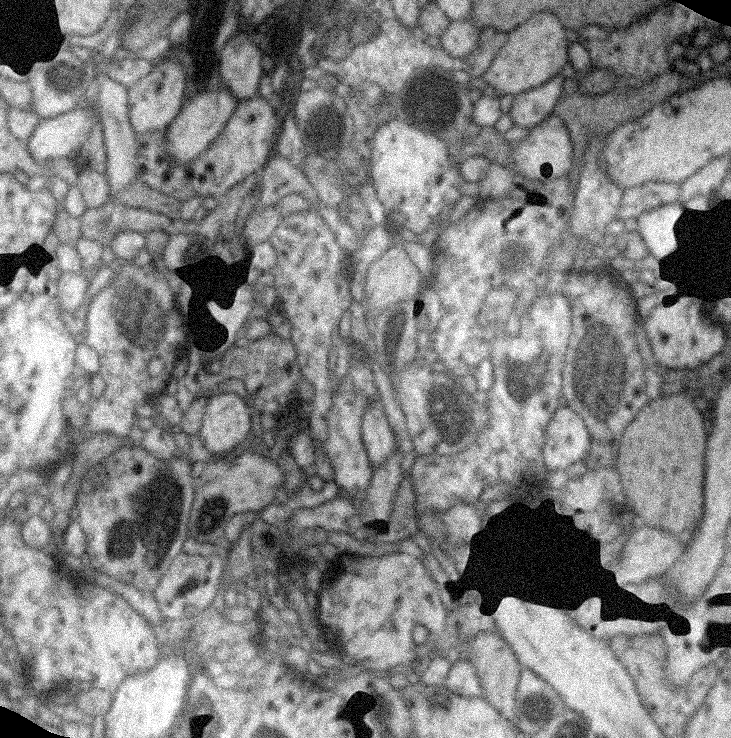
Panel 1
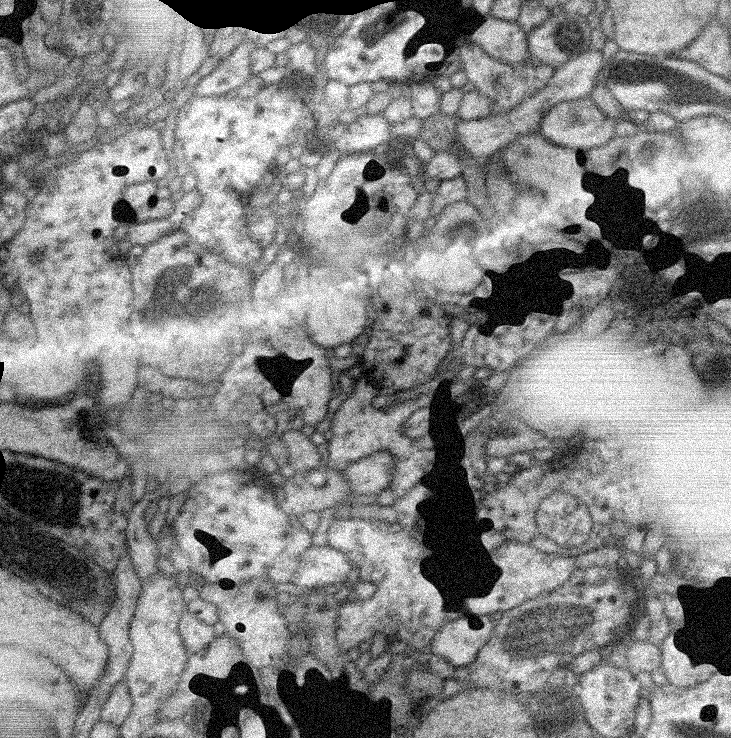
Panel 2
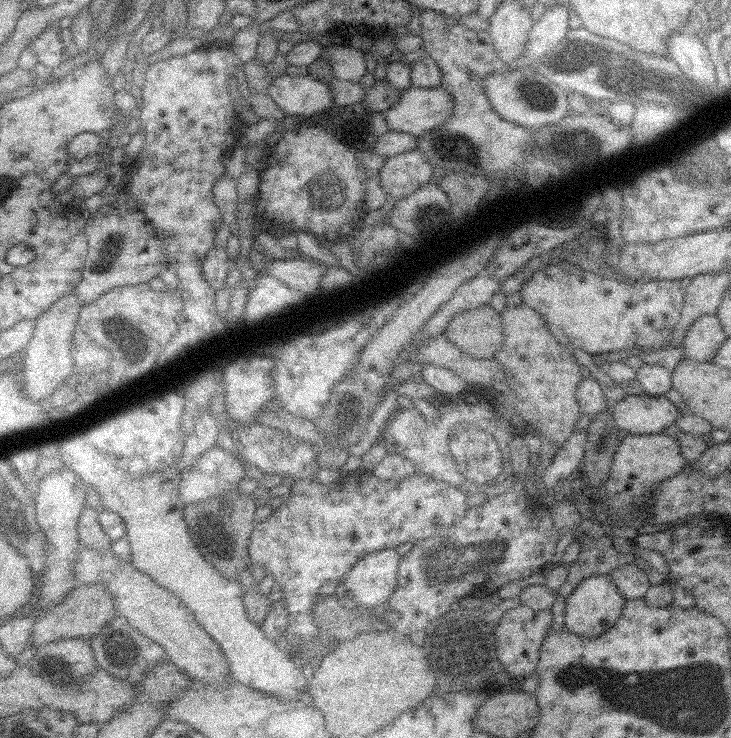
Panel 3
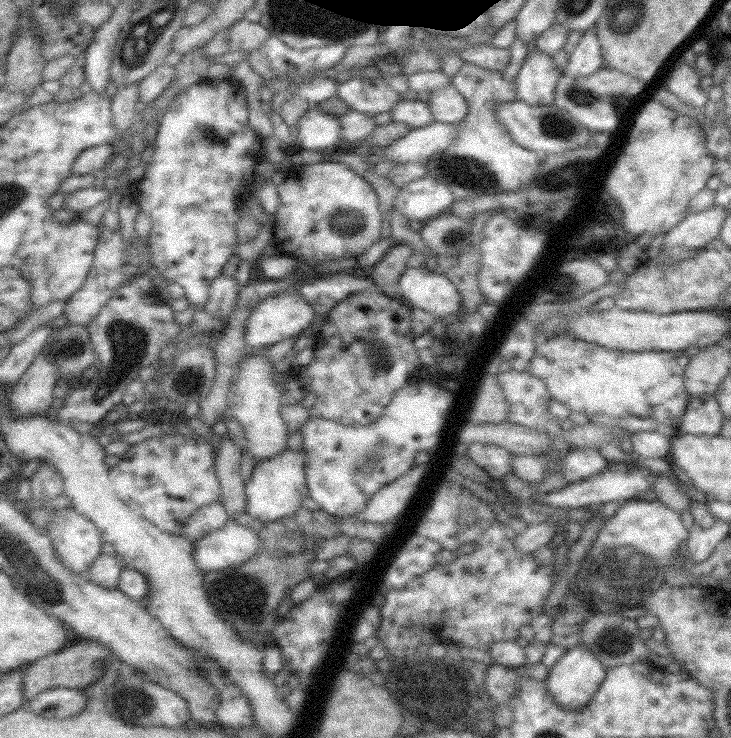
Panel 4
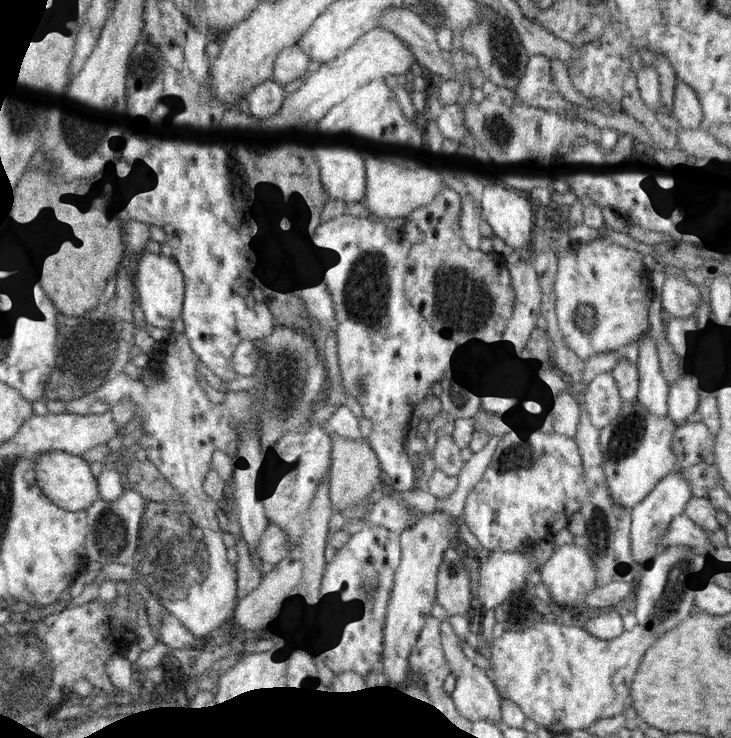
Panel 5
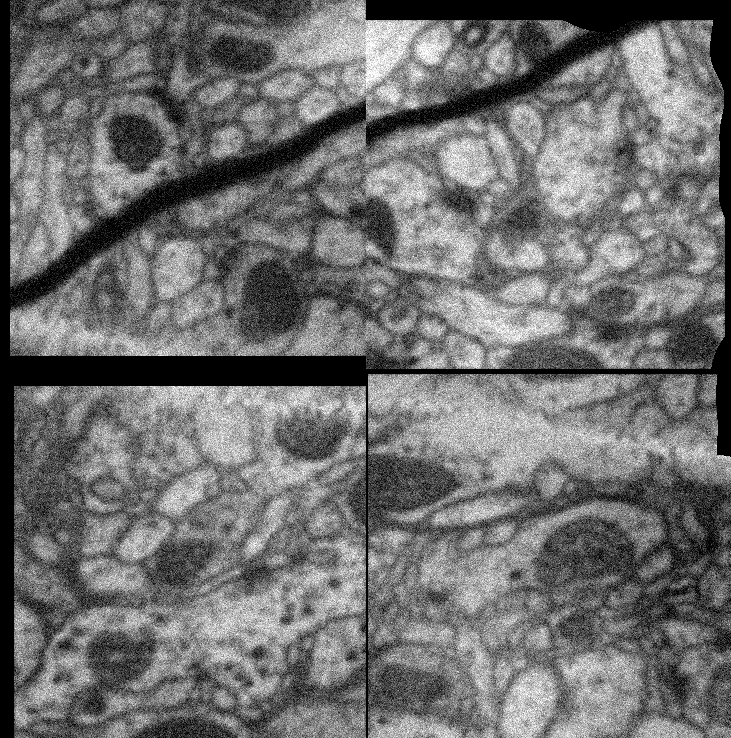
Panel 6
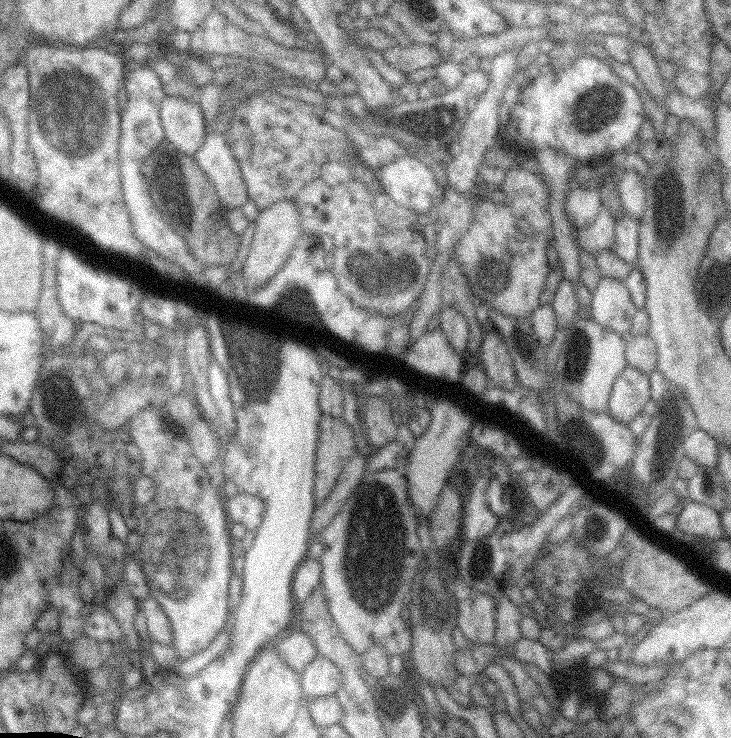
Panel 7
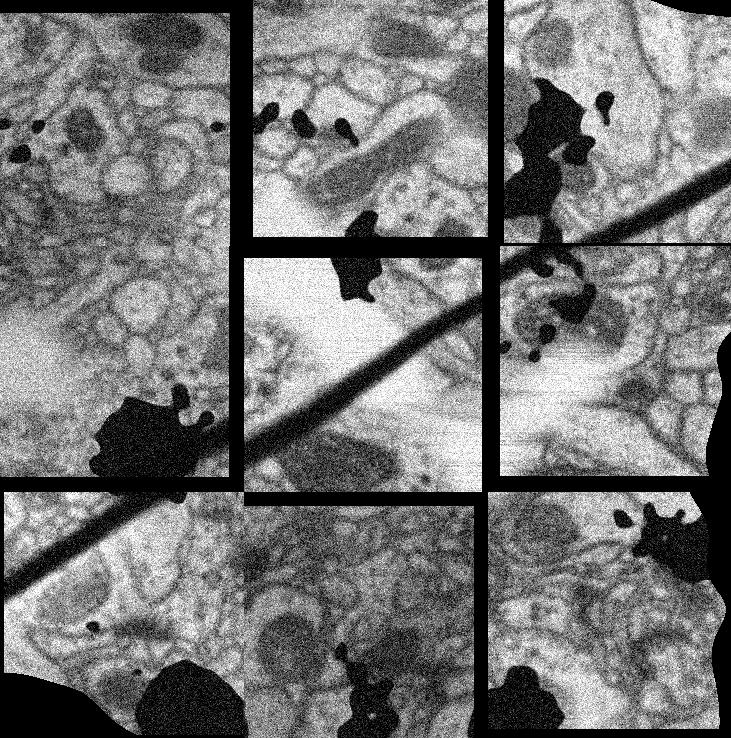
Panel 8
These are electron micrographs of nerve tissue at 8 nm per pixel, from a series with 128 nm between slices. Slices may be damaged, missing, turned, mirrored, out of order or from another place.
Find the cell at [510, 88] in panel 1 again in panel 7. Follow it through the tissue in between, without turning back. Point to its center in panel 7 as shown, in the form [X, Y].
[269, 693]

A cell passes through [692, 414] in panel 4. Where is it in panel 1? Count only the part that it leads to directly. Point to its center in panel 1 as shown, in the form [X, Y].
[460, 37]

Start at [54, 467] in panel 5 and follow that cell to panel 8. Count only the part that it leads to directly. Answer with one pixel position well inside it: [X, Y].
[455, 730]

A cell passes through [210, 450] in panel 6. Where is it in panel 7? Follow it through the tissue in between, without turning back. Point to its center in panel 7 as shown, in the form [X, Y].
[276, 233]

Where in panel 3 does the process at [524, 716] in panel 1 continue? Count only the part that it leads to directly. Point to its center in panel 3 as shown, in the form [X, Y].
[122, 651]

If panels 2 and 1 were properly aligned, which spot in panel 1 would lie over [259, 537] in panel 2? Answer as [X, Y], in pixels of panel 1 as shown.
[394, 585]

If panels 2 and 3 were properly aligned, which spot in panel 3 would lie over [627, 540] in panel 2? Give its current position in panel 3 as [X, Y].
[537, 478]

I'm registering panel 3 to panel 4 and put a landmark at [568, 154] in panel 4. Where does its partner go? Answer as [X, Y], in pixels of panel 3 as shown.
[538, 122]

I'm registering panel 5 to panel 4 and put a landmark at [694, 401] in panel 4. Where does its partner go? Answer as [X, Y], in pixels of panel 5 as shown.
[326, 666]

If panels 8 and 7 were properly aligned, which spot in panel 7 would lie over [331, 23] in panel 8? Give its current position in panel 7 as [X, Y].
[685, 341]

